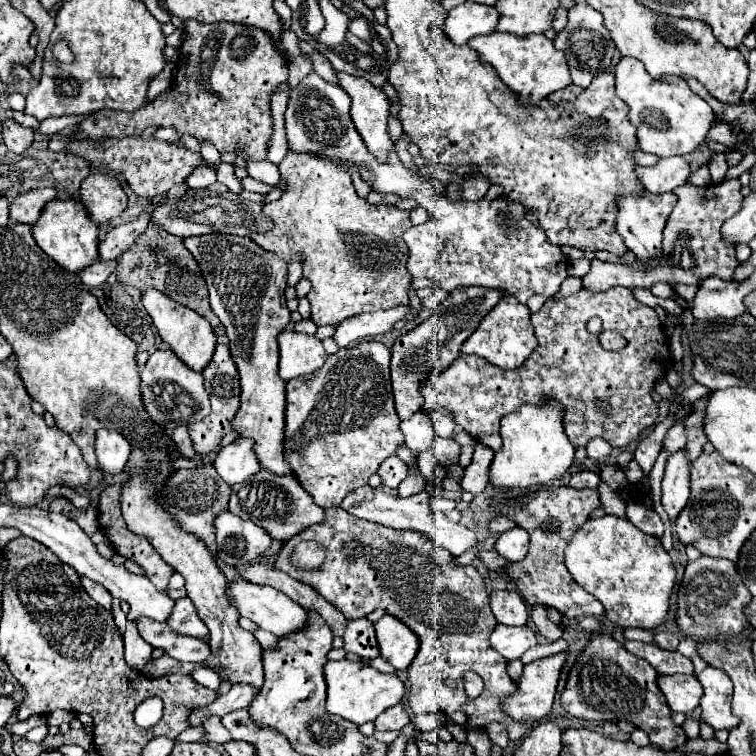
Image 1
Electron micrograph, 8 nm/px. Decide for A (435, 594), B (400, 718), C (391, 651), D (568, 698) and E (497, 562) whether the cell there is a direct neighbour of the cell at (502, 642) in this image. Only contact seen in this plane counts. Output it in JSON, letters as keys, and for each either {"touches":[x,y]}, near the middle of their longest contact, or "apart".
{"A":{"touches":[493,648]},"B":"apart","C":"apart","D":"apart","E":"apart"}

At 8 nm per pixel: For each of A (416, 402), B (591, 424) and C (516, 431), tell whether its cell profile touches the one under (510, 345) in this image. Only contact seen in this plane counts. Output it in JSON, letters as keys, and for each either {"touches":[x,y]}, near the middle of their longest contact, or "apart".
{"A":{"touches":[478,324]},"B":{"touches":[513,368]},"C":"apart"}

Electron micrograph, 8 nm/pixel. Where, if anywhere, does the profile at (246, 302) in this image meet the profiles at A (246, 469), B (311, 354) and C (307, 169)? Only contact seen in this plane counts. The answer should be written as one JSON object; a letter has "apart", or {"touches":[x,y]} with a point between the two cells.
{"A":{"touches":[253,450]},"B":{"touches":[278,358]},"C":{"touches":[267,250]}}

